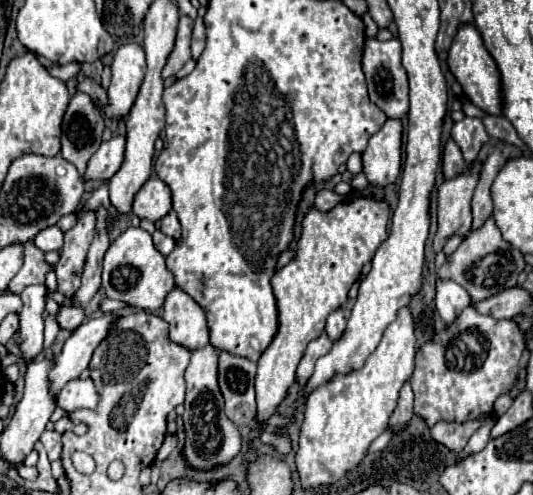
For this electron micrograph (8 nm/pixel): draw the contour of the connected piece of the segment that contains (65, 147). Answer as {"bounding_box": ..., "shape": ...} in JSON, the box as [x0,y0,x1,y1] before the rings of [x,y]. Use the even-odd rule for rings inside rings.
{"bounding_box":[62,93,104,175],"shape":[[[78,93],[70,99],[70,105],[62,123],[62,157],[70,161],[78,173],[84,175],[90,155],[100,147],[104,131],[102,111],[92,103],[92,97]]]}

